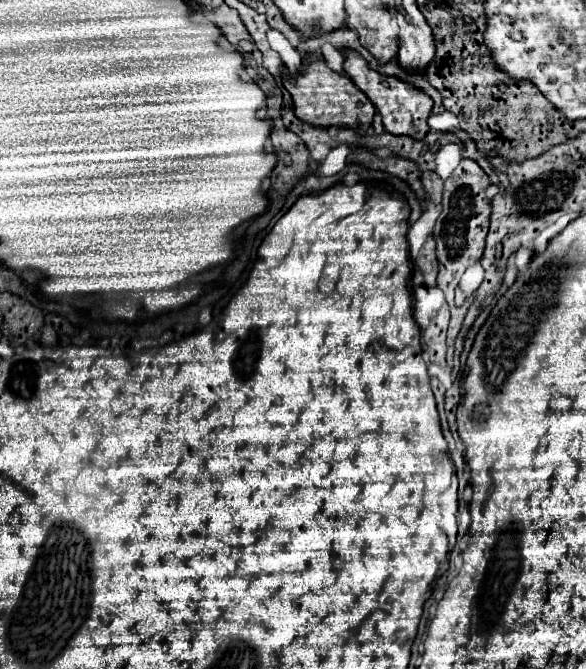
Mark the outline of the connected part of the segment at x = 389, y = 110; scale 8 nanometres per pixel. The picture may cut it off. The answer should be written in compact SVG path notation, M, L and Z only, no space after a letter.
M345 48L343 50L345 54L345 62L343 62L343 68L345 68L345 74L355 82L355 86L359 86L359 90L363 90L369 100L375 104L377 112L381 114L383 118L383 126L387 132L391 134L409 134L413 138L423 138L429 130L427 126L427 116L431 114L431 108L433 108L433 100L419 88L415 88L411 82L405 82L397 76L383 76L379 74L377 70L373 70L359 52L351 50L351 48Z

